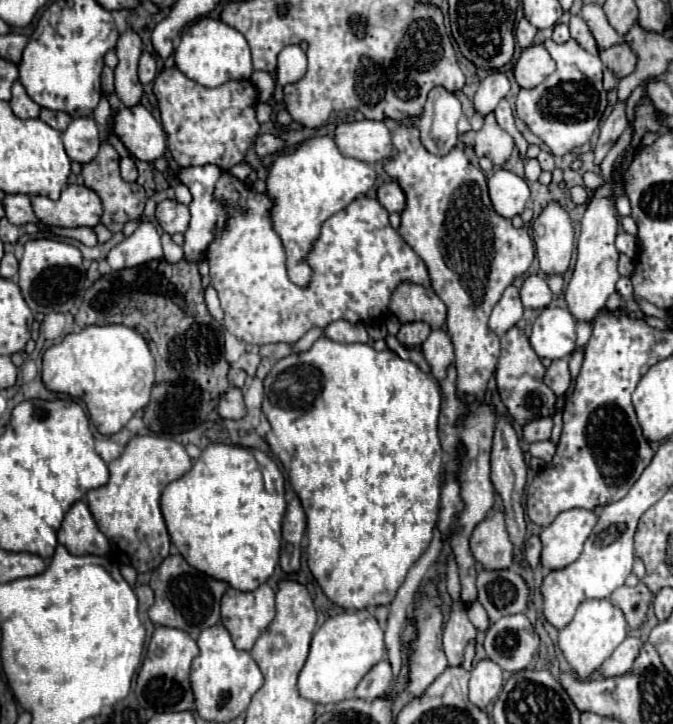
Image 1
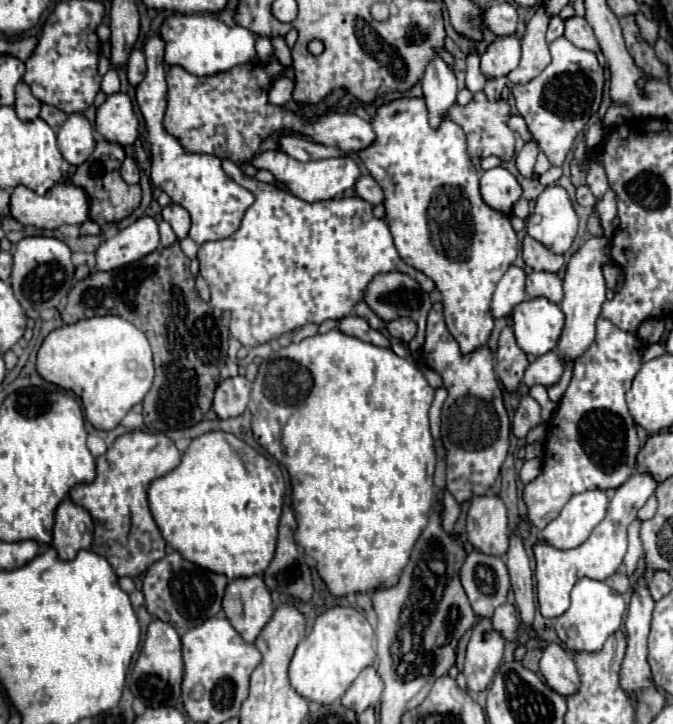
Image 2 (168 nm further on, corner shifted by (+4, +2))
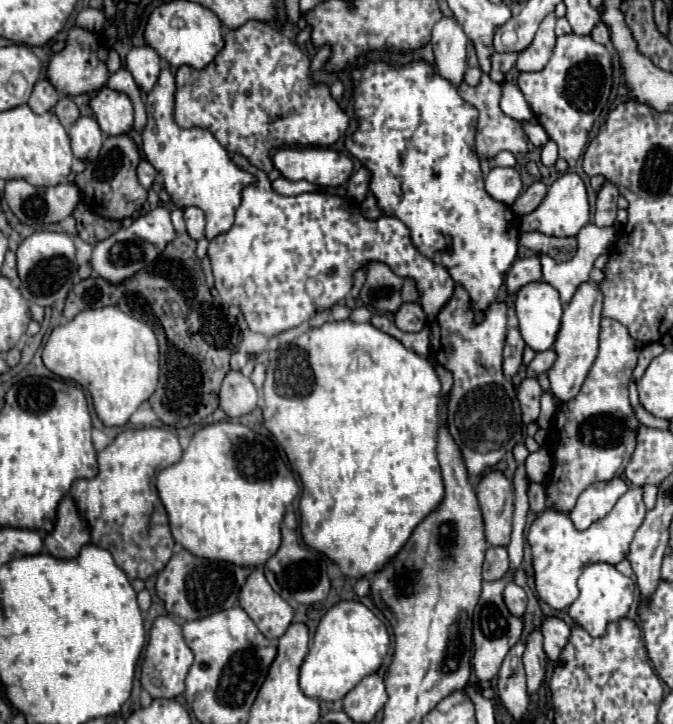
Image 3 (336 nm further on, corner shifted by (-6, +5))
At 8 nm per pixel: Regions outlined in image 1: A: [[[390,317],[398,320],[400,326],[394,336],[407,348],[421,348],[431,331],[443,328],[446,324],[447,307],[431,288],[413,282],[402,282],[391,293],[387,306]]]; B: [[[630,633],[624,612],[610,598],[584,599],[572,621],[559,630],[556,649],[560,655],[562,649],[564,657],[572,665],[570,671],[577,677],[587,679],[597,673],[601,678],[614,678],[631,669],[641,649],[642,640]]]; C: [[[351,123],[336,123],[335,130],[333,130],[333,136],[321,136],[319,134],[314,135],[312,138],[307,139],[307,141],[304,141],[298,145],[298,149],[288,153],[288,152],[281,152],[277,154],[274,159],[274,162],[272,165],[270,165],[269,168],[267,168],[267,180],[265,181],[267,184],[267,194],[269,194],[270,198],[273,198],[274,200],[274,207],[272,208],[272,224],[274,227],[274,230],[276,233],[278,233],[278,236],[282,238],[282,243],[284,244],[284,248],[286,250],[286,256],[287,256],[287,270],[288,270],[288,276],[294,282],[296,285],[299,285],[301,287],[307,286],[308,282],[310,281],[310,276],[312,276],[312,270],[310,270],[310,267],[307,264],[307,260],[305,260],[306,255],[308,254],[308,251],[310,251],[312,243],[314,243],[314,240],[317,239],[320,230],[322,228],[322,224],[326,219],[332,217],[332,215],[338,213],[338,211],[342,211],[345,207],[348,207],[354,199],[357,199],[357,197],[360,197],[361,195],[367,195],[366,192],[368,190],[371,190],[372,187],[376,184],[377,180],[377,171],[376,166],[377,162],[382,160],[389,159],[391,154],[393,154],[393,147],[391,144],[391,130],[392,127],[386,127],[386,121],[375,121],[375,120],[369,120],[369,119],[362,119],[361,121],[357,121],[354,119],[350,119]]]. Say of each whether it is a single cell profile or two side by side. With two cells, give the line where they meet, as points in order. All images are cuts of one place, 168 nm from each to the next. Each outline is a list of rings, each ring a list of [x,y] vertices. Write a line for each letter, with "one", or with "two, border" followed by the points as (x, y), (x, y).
A: two, border (400, 325), (403, 322), (423, 321), (432, 330)
B: two, border (630, 634), (615, 647), (596, 669), (597, 672)
C: two, border (333, 136), (335, 146), (344, 156), (357, 158), (374, 165)

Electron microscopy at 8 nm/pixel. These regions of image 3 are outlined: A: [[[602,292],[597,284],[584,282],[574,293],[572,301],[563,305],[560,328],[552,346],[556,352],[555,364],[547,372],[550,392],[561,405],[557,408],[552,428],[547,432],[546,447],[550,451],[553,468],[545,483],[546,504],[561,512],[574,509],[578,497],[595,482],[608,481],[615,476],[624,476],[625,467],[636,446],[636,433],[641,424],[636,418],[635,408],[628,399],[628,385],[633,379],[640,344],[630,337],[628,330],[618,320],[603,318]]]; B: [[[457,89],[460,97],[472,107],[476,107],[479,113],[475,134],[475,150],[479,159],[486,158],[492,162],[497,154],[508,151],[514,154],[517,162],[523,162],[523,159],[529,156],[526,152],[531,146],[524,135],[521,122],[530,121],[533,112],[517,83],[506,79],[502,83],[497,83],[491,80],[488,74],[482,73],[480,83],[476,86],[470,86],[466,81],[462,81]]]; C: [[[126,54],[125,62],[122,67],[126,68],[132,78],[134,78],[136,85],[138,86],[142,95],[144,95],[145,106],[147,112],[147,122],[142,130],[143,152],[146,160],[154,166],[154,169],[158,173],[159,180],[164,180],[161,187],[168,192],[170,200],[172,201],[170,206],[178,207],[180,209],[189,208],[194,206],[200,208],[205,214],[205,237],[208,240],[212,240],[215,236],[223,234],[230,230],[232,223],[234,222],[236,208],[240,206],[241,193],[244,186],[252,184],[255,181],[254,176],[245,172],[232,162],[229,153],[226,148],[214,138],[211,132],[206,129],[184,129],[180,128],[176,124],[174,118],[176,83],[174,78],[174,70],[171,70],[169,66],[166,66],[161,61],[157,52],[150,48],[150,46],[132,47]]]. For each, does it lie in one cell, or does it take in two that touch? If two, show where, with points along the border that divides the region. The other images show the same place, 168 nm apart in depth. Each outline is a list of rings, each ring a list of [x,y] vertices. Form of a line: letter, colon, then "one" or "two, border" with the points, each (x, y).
A: two, border (602, 316), (599, 321), (595, 359), (577, 393), (569, 400), (561, 403)
B: two, border (500, 83), (499, 108), (520, 123)
C: two, border (164, 64), (153, 88), (144, 96)

